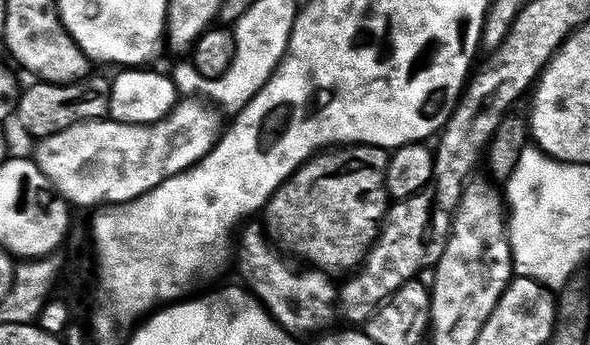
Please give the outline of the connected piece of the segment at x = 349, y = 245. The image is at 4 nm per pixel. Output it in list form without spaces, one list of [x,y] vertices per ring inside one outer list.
[[[346,146],[341,150],[327,150],[303,164],[289,180],[286,180],[278,188],[278,193],[271,198],[270,203],[264,209],[264,217],[266,216],[266,228],[270,231],[269,239],[275,245],[279,244],[286,252],[291,252],[292,255],[298,255],[300,259],[307,260],[311,269],[319,272],[325,272],[330,276],[337,276],[346,270],[361,269],[362,265],[366,262],[366,257],[370,255],[371,248],[378,242],[379,235],[382,230],[383,223],[392,207],[390,199],[390,191],[386,188],[386,175],[388,174],[388,166],[390,165],[390,152],[384,148],[371,148],[369,146]]]

